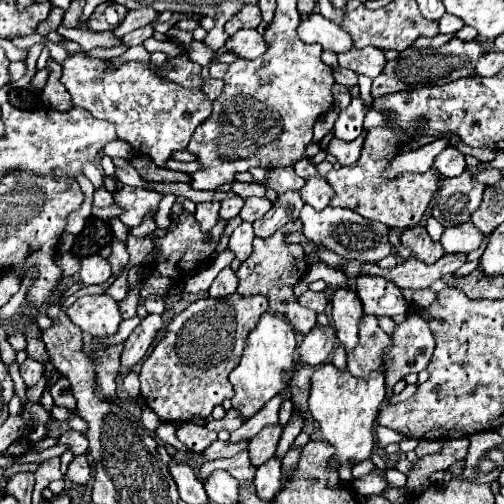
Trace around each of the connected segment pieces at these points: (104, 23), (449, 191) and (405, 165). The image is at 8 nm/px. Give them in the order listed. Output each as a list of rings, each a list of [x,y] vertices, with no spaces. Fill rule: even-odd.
[[[100,4],[100,6],[96,6],[96,10],[94,10],[94,14],[86,20],[86,26],[90,28],[90,30],[94,30],[94,32],[104,32],[104,30],[112,30],[114,26],[106,20],[106,16],[104,16],[104,10],[106,10],[106,4]]]
[[[462,172],[456,178],[444,178],[432,216],[446,228],[468,222],[472,212],[480,206],[484,188],[484,184],[472,180],[470,172]]]
[[[444,134],[444,136],[436,138],[434,142],[430,142],[428,146],[420,146],[416,150],[402,152],[390,162],[388,172],[384,176],[394,178],[400,172],[426,172],[432,166],[436,154],[442,152],[448,144],[450,144],[450,134]]]

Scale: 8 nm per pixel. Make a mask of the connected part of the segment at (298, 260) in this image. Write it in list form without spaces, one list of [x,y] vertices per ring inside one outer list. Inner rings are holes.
[[[296,219],[282,227],[270,238],[254,238],[254,250],[248,256],[248,260],[244,260],[238,268],[238,294],[240,296],[254,296],[254,294],[262,294],[268,298],[270,310],[282,314],[284,318],[288,318],[288,322],[296,328],[296,332],[300,332],[302,336],[306,336],[314,326],[316,326],[316,312],[310,308],[304,308],[298,304],[298,300],[294,298],[294,284],[306,274],[306,254],[304,248],[300,244],[284,244],[284,235],[287,233],[286,227],[295,227],[295,232],[302,229],[302,222]]]

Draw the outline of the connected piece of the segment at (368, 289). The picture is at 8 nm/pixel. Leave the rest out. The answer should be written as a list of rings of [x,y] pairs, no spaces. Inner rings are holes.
[[[360,276],[356,280],[356,292],[364,306],[364,314],[372,316],[396,316],[408,312],[408,302],[400,288],[392,282],[372,276]]]

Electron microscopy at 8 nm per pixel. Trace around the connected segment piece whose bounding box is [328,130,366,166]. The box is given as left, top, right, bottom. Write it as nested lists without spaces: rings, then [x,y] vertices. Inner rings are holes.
[[[364,130],[362,134],[352,140],[352,142],[346,142],[346,140],[340,140],[340,138],[332,138],[330,144],[328,144],[328,152],[332,156],[336,156],[336,160],[344,166],[344,164],[354,164],[360,156],[360,150],[362,150],[362,142],[364,142]]]

